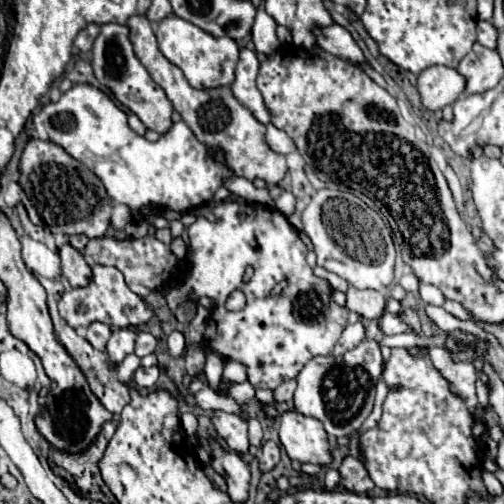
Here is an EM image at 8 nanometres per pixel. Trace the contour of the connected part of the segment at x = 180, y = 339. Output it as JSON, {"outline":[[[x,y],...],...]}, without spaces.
{"outline":[[[173,331],[167,337],[167,348],[174,358],[183,356],[186,350],[186,342],[184,335],[179,331]]]}

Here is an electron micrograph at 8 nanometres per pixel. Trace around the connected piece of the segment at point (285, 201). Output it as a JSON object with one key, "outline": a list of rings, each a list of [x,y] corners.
{"outline":[[[284,191],[278,199],[276,199],[276,209],[282,211],[286,217],[290,217],[294,213],[294,195],[290,191]]]}

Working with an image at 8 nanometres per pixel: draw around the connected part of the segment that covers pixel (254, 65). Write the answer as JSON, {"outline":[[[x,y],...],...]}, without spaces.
{"outline":[[[242,49],[240,51],[240,61],[236,65],[236,79],[232,83],[232,93],[234,97],[246,105],[256,117],[258,121],[262,121],[264,125],[268,123],[270,119],[270,113],[264,105],[264,99],[262,95],[258,93],[258,87],[256,87],[256,75],[258,75],[258,59],[256,59],[256,53],[250,51],[250,49]]]}

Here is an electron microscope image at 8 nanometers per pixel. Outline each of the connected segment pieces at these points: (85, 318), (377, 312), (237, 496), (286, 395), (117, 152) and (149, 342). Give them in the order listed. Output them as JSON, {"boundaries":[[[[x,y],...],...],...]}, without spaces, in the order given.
{"boundaries":[[[[98,263],[92,265],[92,277],[86,287],[64,291],[58,303],[58,311],[60,317],[74,329],[88,327],[94,321],[102,321],[110,327],[136,327],[152,317],[152,311],[146,307],[142,297],[138,297],[126,287],[122,273],[116,267],[104,267]]],[[[350,287],[346,291],[346,307],[364,319],[380,319],[386,309],[386,299],[374,289],[360,291],[356,287]]],[[[216,439],[208,441],[212,467],[226,479],[228,483],[228,495],[232,501],[244,503],[248,499],[248,483],[250,483],[250,471],[248,465],[242,461],[238,453],[226,451]]],[[[296,379],[284,381],[280,387],[274,389],[274,399],[276,401],[290,401],[294,395],[294,389],[296,389]]],[[[82,83],[60,95],[58,101],[46,103],[32,117],[34,131],[42,141],[54,141],[76,161],[82,161],[106,187],[108,197],[128,205],[134,219],[142,217],[144,207],[166,207],[172,211],[190,211],[212,201],[222,177],[230,171],[220,163],[220,155],[208,157],[204,143],[196,139],[183,120],[172,125],[156,143],[136,135],[128,125],[128,115],[102,89]]],[[[142,331],[142,337],[136,337],[136,351],[134,351],[134,353],[136,353],[138,357],[144,357],[144,355],[150,355],[154,349],[156,349],[156,339],[154,339],[154,335]]]]}

